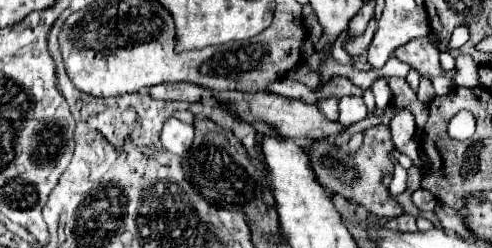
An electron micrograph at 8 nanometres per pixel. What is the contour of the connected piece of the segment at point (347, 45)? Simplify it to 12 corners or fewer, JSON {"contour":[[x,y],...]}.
{"contour":[[376,19],[368,21],[362,35],[348,37],[344,51],[366,55],[376,29]]}

